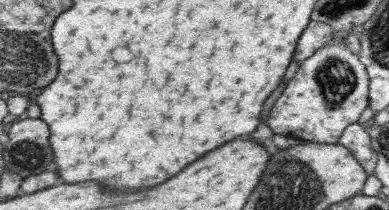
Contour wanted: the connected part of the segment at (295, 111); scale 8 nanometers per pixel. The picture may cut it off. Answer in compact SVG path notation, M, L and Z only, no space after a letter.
M345 40L332 41L300 64L296 76L274 102L267 125L274 134L320 141L320 144L336 144L343 130L358 123L360 114L369 106L368 86L367 70L359 56L352 54Z

